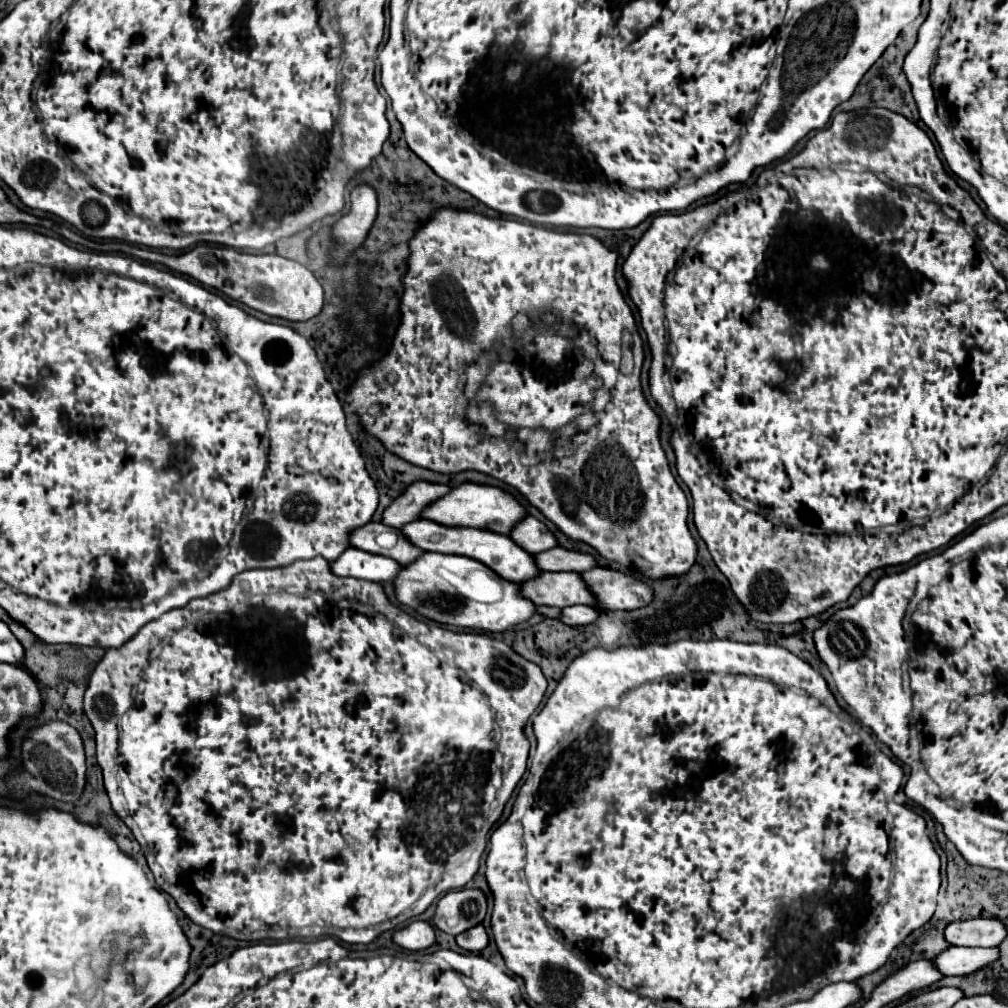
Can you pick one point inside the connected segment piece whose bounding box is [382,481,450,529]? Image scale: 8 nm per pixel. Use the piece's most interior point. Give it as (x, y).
(408, 507)

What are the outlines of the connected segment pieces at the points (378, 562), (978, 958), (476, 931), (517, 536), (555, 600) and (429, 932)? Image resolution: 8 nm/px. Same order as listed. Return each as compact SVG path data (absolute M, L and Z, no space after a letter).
M348 547L334 563L332 571L340 577L354 577L366 581L394 581L404 565L392 557L374 555L356 547Z
M948 947L940 957L936 957L936 965L944 975L970 975L976 973L994 961L1000 959L998 947Z
M480 923L480 925L456 935L456 943L466 951L482 951L488 945L488 935L486 935L484 925Z
M526 517L524 521L520 521L520 525L516 525L516 529L512 529L510 537L532 555L538 555L538 553L548 551L558 545L556 535L536 517Z
M542 573L532 581L522 583L524 597L532 599L536 605L550 607L570 607L570 605L598 605L598 599L588 589L580 573Z
M414 921L394 933L394 943L398 943L404 949L410 949L410 951L428 949L434 941L436 941L434 927L426 921Z

